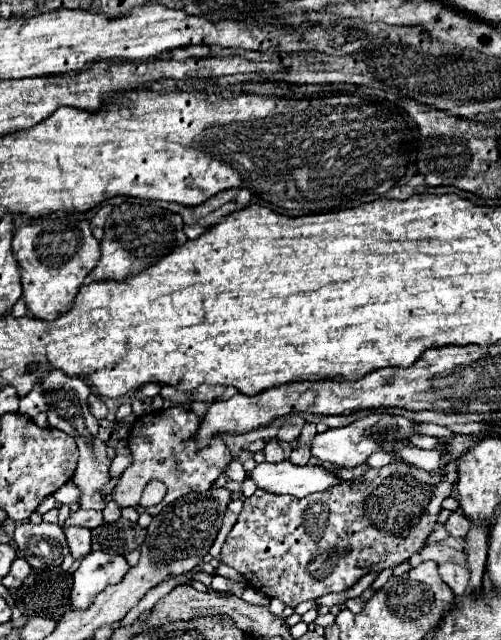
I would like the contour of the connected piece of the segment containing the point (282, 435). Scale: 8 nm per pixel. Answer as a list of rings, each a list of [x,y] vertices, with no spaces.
[[[292,417],[290,421],[284,421],[282,423],[282,427],[278,429],[278,435],[276,435],[276,439],[278,441],[294,441],[298,435],[300,435],[300,429],[304,427],[304,419],[302,417]]]

